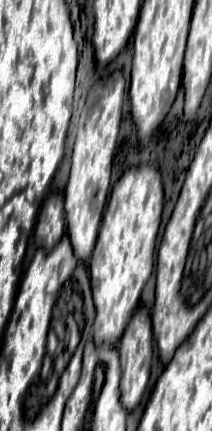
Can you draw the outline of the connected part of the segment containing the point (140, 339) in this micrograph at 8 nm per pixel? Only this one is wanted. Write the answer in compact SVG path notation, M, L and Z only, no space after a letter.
M144 306L132 316L120 344L122 380L120 380L120 402L130 412L140 402L148 388L150 364L152 364L152 320Z

